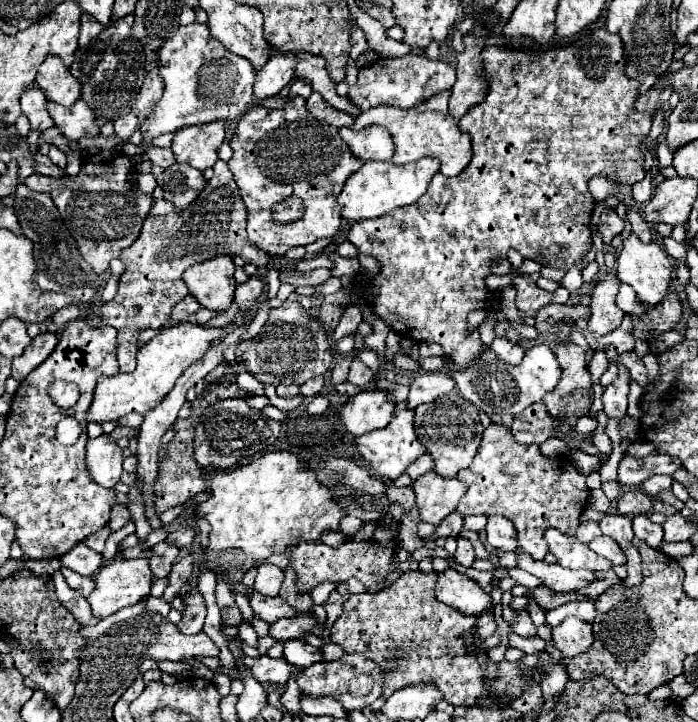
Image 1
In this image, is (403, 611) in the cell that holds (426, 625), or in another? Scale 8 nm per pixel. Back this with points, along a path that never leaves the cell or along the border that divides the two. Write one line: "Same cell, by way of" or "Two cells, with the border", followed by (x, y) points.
Same cell, by way of (425, 625)

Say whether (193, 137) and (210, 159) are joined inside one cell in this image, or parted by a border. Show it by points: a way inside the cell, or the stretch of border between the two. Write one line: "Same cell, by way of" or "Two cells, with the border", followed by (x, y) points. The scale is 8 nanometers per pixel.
Same cell, by way of (201, 146)

